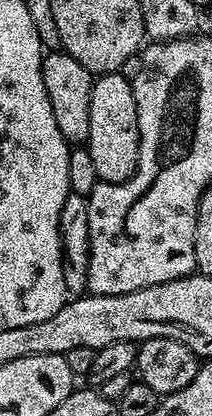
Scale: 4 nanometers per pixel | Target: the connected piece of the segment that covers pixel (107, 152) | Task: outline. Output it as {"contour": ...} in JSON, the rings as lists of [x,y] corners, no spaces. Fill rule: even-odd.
{"contour":[[[120,71],[106,72],[91,85],[89,134],[85,147],[93,158],[93,166],[97,166],[97,174],[102,183],[120,184],[139,169],[139,127],[135,86]]]}

